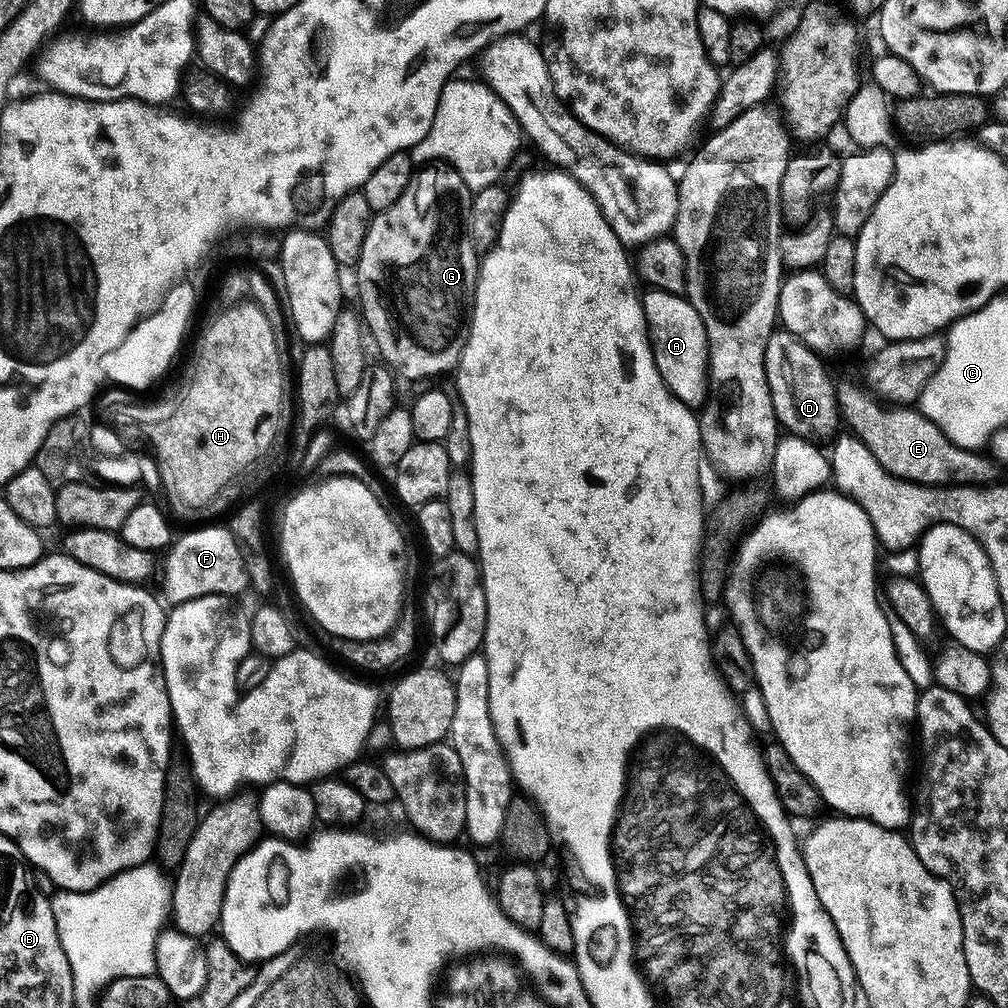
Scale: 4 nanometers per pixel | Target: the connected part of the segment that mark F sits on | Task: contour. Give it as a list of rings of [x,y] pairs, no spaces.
[[[206,524],[203,526],[198,526],[195,528],[198,528],[196,530],[192,530],[180,537],[180,535],[175,539],[175,542],[169,547],[169,550],[167,551],[167,558],[166,558],[166,564],[162,566],[162,572],[164,568],[164,594],[166,596],[165,601],[167,603],[170,603],[171,605],[178,605],[182,604],[188,600],[193,600],[196,597],[202,597],[202,596],[211,596],[211,595],[231,595],[236,596],[237,593],[242,591],[244,588],[247,589],[248,583],[248,570],[245,566],[245,558],[244,554],[240,548],[240,544],[237,542],[237,540],[234,538],[232,531],[229,527],[224,526],[224,528],[220,526],[212,526],[216,524]]]

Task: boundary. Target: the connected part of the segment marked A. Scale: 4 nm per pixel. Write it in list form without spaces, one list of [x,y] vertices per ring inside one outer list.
[[[648,288],[642,296],[648,339],[652,342],[654,362],[666,386],[689,408],[696,410],[705,403],[708,391],[708,339],[706,326],[687,295]]]

